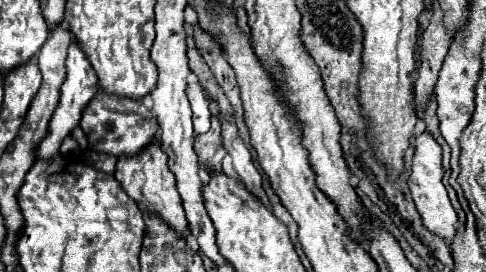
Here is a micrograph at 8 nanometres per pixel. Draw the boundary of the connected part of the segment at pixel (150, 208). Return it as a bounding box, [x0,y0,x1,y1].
[115,142,187,236]

